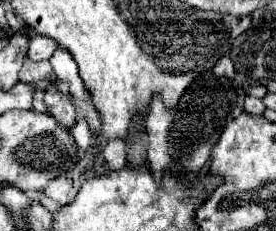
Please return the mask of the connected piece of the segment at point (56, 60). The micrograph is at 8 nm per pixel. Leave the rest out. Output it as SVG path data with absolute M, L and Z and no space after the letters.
M57 47L55 53L51 55L51 65L53 65L53 77L57 77L59 81L67 81L69 83L69 93L75 99L89 99L89 93L85 91L81 77L77 73L77 63L73 59L73 55L65 49L65 47Z

